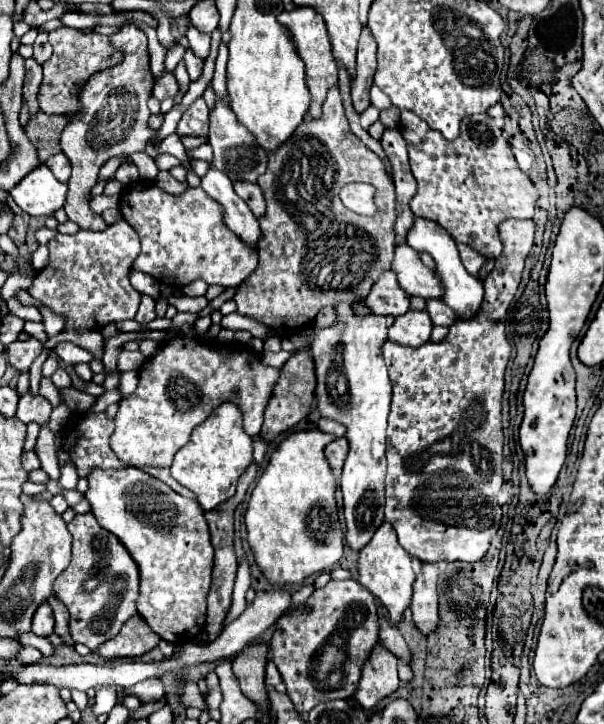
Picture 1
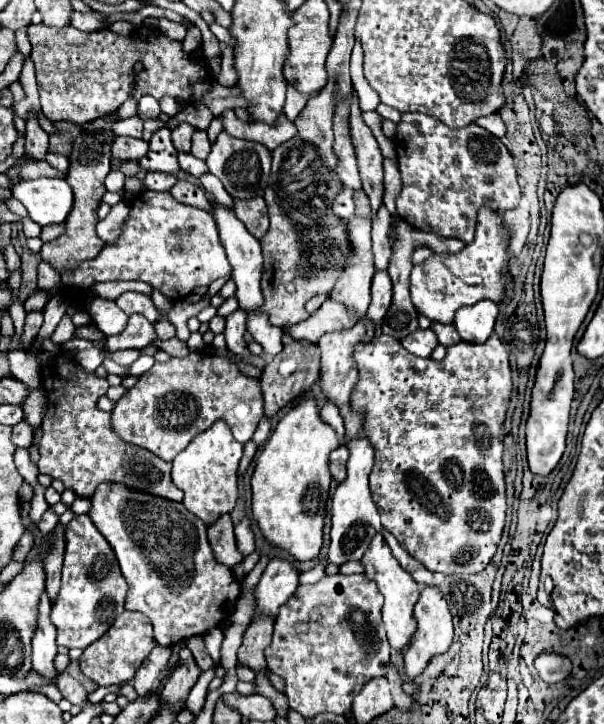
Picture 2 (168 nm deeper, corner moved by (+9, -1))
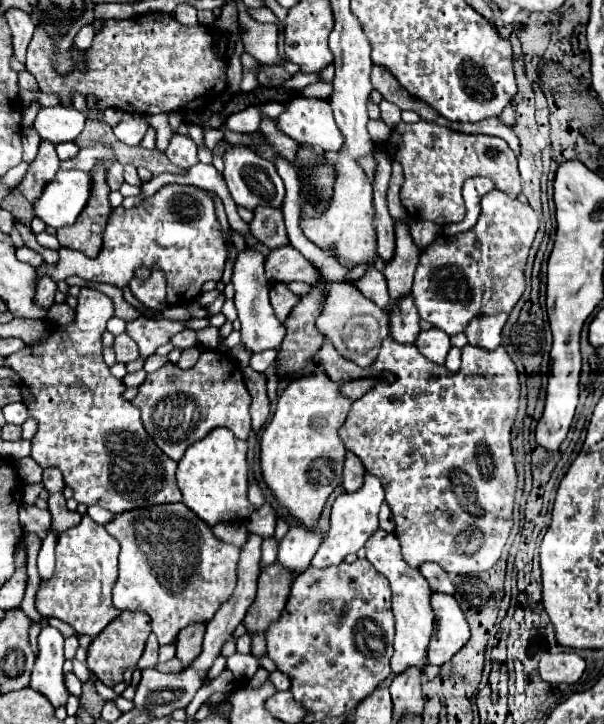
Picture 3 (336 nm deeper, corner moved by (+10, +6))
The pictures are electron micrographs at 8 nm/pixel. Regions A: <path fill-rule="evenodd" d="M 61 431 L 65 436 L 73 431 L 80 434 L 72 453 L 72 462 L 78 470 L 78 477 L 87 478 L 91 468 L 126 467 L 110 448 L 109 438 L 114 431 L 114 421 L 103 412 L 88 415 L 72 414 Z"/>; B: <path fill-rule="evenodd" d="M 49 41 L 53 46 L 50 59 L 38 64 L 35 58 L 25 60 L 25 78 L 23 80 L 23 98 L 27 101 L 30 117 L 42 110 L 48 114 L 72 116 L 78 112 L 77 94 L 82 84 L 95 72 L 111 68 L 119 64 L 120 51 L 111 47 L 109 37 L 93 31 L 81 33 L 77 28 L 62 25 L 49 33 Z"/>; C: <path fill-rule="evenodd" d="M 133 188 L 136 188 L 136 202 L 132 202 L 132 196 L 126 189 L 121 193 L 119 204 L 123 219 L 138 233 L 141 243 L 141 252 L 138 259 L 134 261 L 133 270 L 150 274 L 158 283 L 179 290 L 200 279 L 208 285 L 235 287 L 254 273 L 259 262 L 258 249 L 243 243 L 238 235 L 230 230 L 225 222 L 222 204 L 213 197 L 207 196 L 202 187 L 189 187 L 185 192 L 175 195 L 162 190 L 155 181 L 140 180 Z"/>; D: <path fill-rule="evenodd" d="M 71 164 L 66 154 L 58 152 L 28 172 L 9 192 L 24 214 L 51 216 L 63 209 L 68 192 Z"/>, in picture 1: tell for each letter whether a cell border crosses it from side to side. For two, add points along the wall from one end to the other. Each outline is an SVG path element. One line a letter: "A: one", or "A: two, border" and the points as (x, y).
A: one
B: two, border (41, 65), (42, 77), (36, 94), (36, 100), (40, 109)
C: one
D: two, border (45, 163), (49, 171), (59, 181), (66, 183)

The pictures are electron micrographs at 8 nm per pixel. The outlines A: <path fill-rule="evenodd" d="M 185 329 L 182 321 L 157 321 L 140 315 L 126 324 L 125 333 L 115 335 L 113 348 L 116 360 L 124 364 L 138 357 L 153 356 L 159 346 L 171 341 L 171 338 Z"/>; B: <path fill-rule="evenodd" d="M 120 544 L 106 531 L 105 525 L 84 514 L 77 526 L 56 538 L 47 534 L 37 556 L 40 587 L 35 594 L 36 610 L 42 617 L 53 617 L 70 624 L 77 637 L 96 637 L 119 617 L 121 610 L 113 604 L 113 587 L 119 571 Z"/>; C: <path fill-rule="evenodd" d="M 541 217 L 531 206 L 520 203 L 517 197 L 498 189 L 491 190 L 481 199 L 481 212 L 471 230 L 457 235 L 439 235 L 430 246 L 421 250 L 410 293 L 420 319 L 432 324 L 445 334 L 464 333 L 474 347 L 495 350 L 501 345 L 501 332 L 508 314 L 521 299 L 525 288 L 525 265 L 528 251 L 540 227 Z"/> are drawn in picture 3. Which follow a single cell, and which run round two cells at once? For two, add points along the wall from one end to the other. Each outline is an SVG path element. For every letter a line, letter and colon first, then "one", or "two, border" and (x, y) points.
A: two, border (125, 333), (137, 346), (140, 356)
B: two, border (58, 538), (54, 546), (53, 573), (42, 582)
C: two, border (507, 315), (504, 312), (480, 313), (466, 324), (463, 332)

